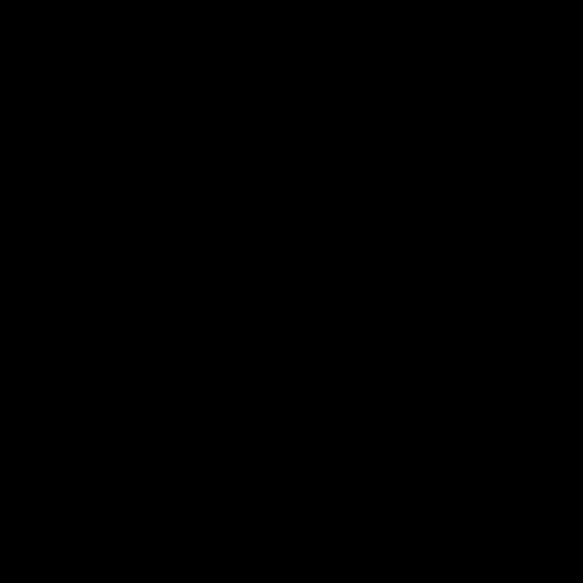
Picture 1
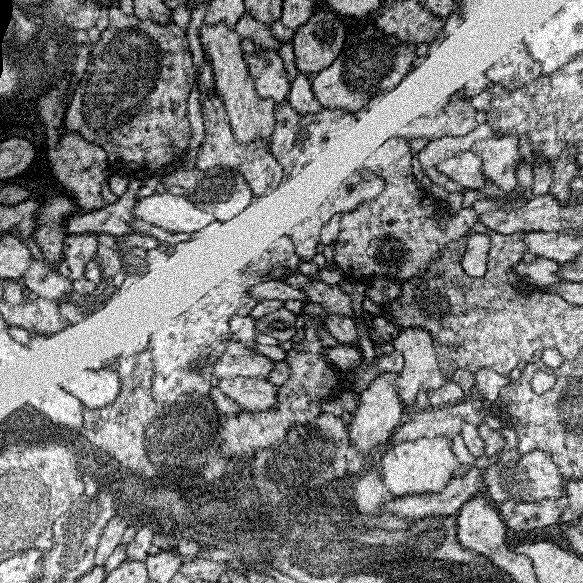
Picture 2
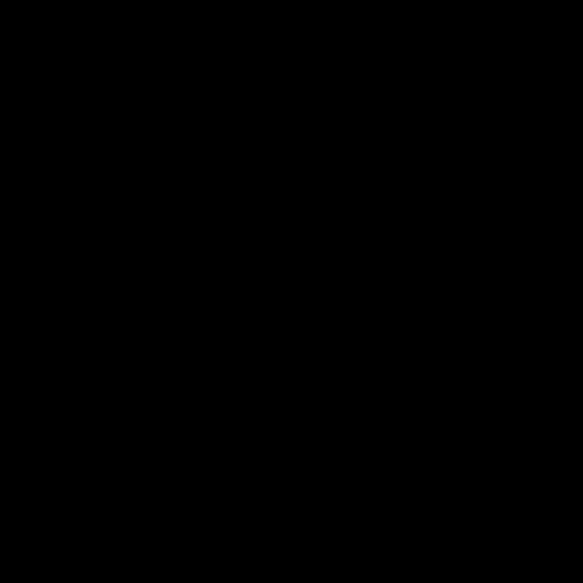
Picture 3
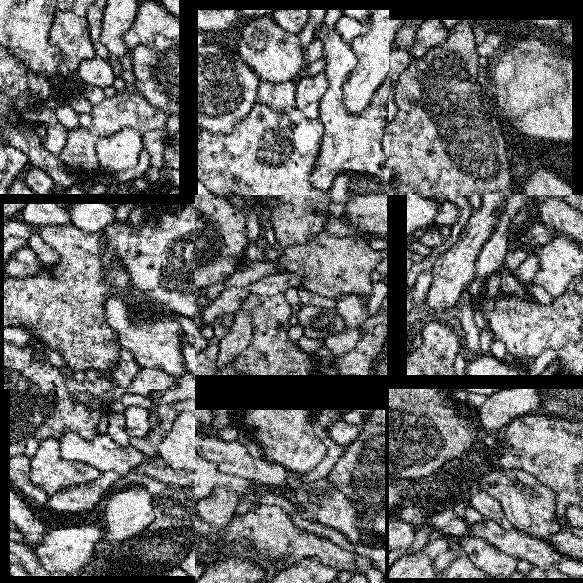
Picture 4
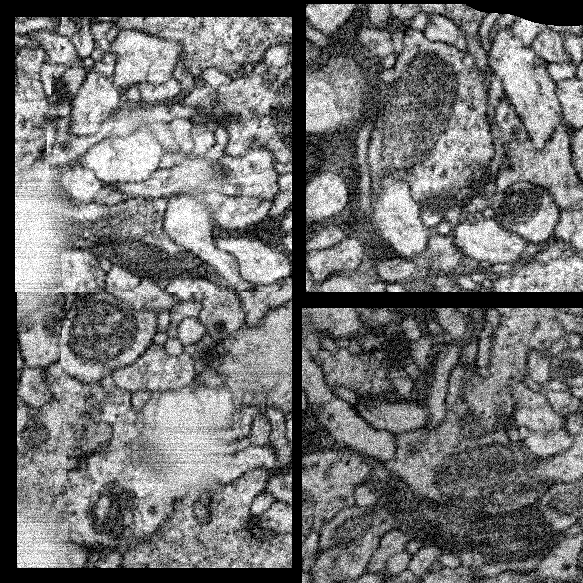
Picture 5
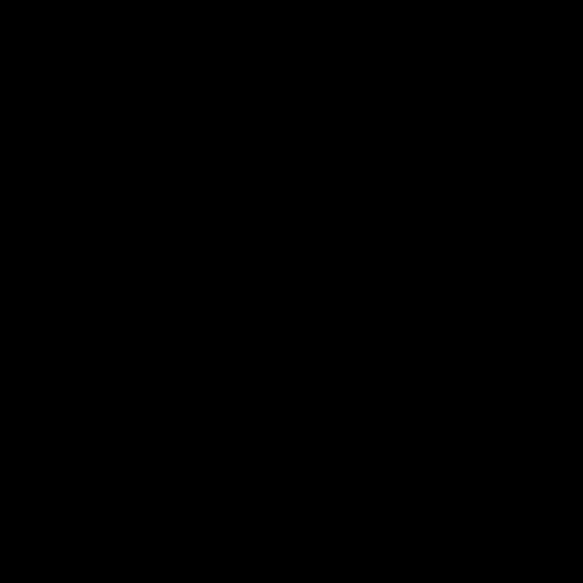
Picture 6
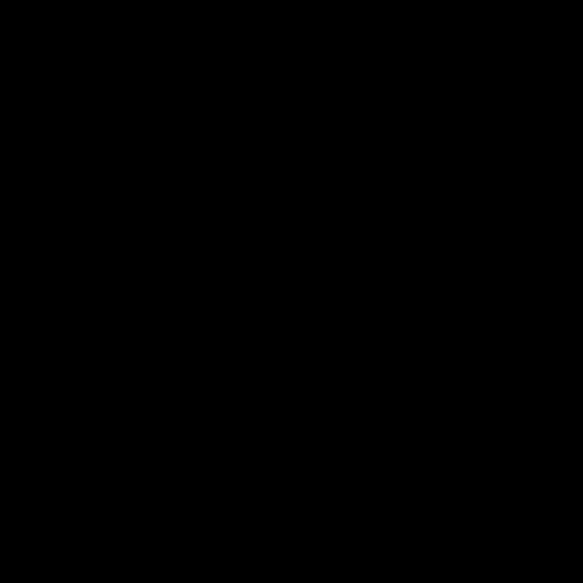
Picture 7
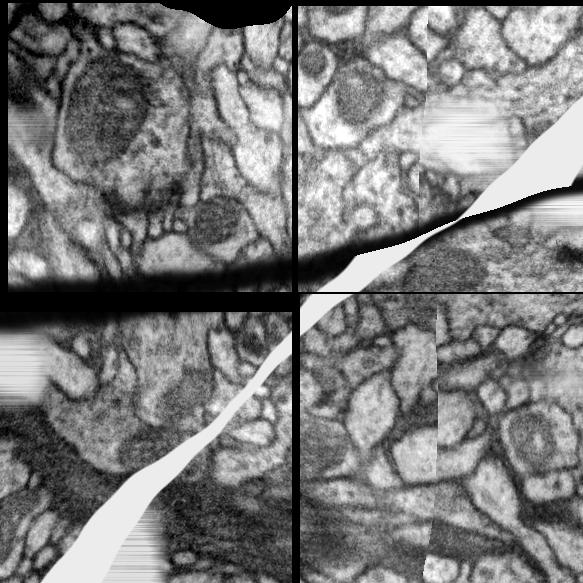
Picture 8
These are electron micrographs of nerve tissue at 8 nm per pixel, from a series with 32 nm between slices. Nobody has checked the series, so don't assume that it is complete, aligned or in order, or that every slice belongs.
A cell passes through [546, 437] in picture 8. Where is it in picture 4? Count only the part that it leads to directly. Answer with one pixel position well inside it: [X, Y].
[47, 469]

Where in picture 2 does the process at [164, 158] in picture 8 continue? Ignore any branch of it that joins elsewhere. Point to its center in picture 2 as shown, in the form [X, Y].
[131, 101]

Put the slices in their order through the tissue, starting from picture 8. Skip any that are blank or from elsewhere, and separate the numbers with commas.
8, 2, 5, 4

